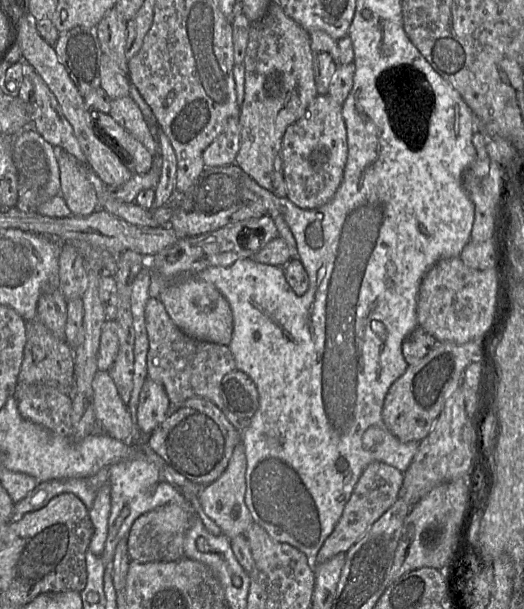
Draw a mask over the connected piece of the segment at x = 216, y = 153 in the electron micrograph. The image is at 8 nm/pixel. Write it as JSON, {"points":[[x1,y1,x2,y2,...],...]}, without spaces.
{"points":[[230,121,227,128,204,150,202,157,206,168,228,166,235,163,240,147,238,121]]}

